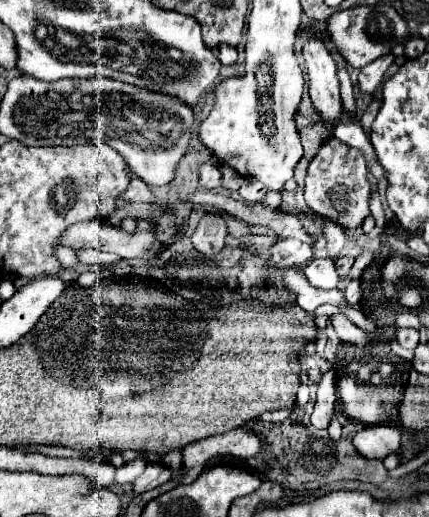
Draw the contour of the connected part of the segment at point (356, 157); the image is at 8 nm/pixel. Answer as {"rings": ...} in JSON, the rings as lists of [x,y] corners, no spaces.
{"rings":[[[331,137],[323,143],[309,165],[309,173],[305,179],[305,201],[311,211],[321,213],[321,217],[333,219],[343,227],[357,227],[369,215],[369,201],[371,201],[371,183],[367,161],[359,149],[341,143],[339,139]]]}

